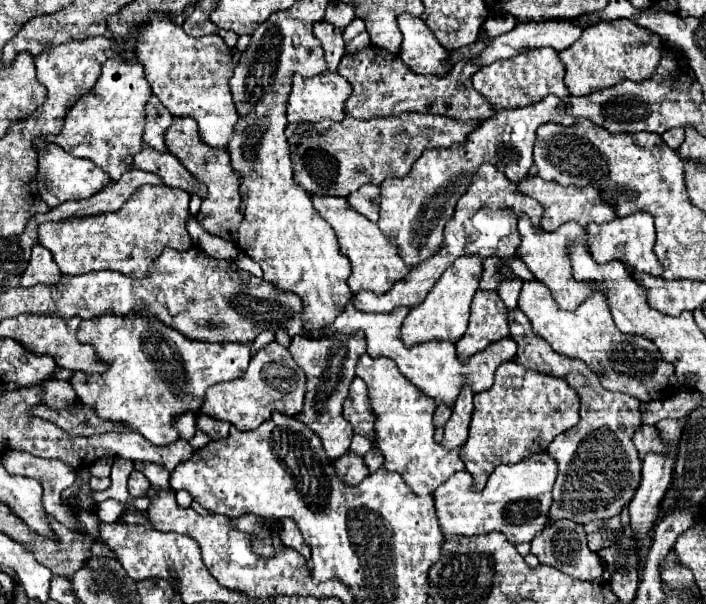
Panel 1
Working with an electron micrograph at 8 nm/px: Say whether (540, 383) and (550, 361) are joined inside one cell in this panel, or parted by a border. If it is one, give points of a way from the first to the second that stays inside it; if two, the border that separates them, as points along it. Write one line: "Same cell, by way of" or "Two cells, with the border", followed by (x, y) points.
Two cells, with the border (514, 359), (528, 370), (535, 370), (536, 372), (546, 374), (546, 376), (565, 380), (580, 397), (578, 424), (558, 434), (546, 450)

